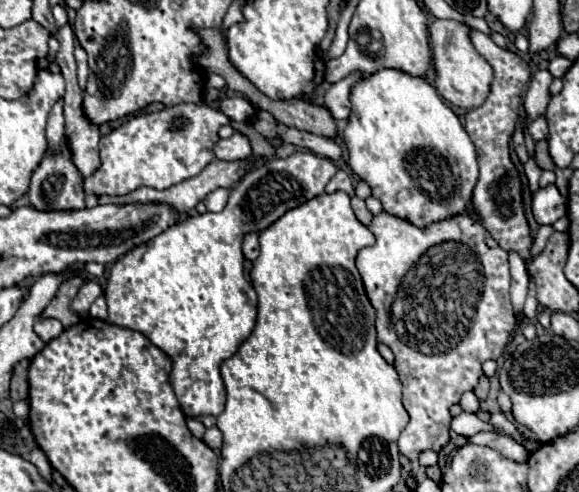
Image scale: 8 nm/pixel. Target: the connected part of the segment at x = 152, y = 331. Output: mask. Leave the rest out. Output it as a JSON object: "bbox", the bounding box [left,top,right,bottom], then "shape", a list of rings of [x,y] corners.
{"bbox":[105,152,337,416],"shape":[[[295,152],[283,160],[267,162],[263,168],[253,170],[231,188],[227,206],[217,214],[197,214],[167,228],[147,244],[135,246],[129,254],[121,256],[107,278],[105,300],[109,306],[107,320],[111,324],[137,330],[145,334],[157,348],[161,348],[171,360],[173,370],[169,382],[187,416],[219,416],[225,408],[225,386],[219,374],[223,360],[231,358],[239,344],[251,334],[257,320],[257,294],[243,274],[241,240],[245,232],[261,232],[287,210],[305,204],[321,194],[327,182],[337,172],[337,166],[313,152]]]}

